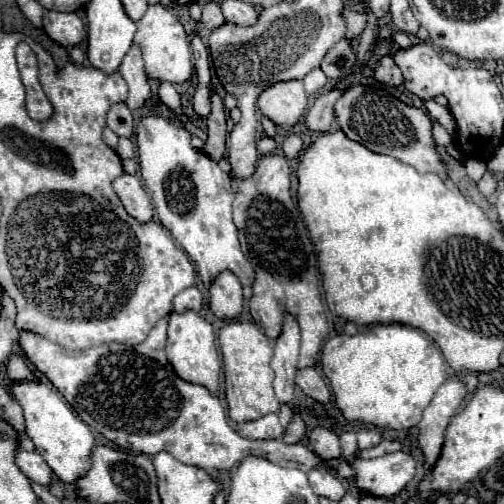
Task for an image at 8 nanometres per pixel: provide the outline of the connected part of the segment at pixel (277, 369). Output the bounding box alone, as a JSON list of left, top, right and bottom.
[271,316,299,404]

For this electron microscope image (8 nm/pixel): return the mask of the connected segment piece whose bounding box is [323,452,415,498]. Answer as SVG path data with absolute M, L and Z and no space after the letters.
M393 452L393 454L385 454L381 458L371 458L371 460L355 460L355 462L347 462L347 460L329 460L323 462L329 468L335 468L343 478L349 478L355 482L355 486L359 490L367 490L367 494L379 494L383 498L393 498L397 496L415 476L415 458L409 452Z

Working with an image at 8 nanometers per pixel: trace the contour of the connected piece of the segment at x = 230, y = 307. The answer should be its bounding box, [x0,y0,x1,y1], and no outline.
[209,270,243,318]

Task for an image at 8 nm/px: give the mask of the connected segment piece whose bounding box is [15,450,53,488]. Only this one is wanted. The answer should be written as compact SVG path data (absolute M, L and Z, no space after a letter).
M19 450L17 454L17 466L27 474L29 480L49 488L51 482L53 482L53 470L47 466L45 468L45 460L41 458L39 452L25 452L25 450Z

